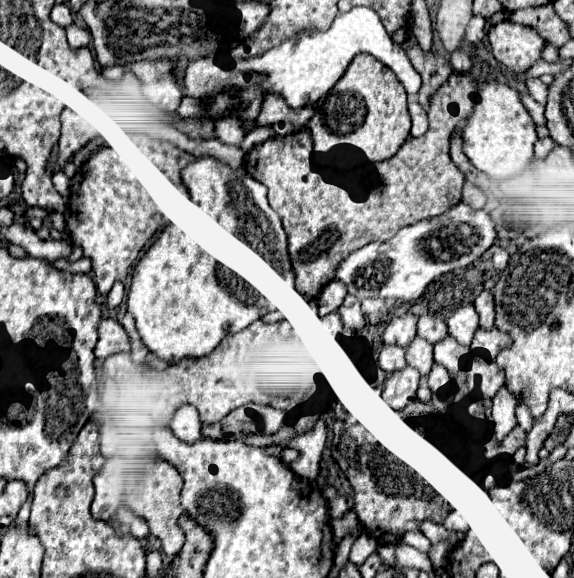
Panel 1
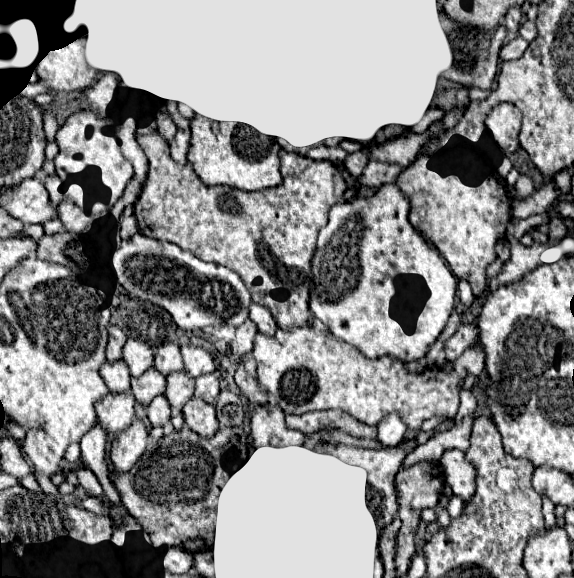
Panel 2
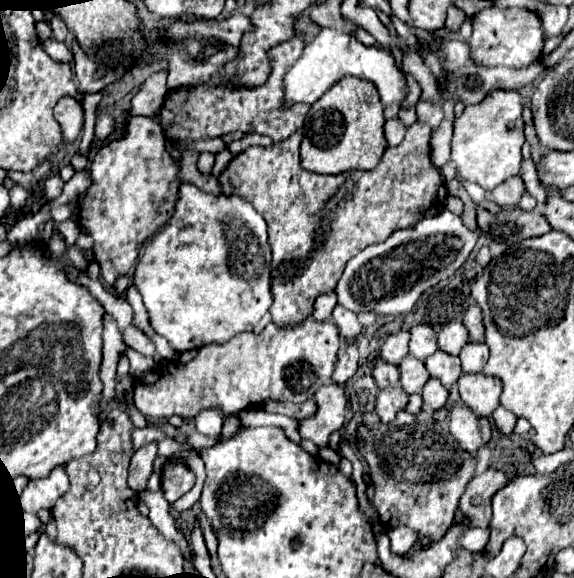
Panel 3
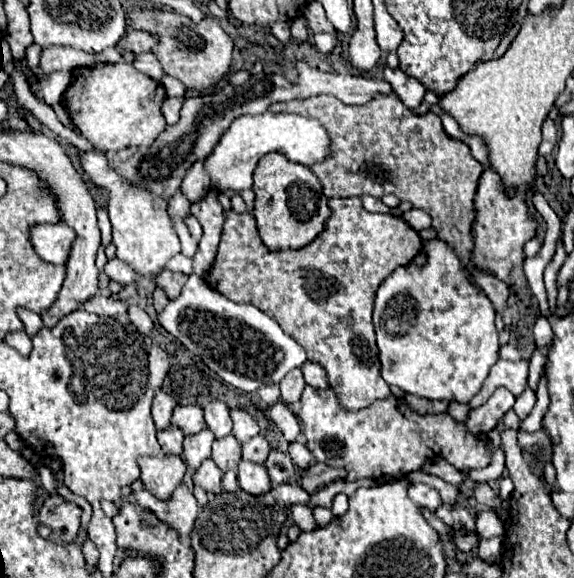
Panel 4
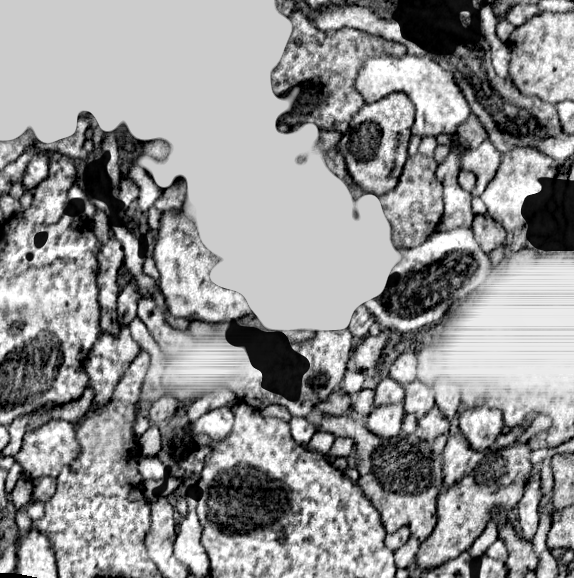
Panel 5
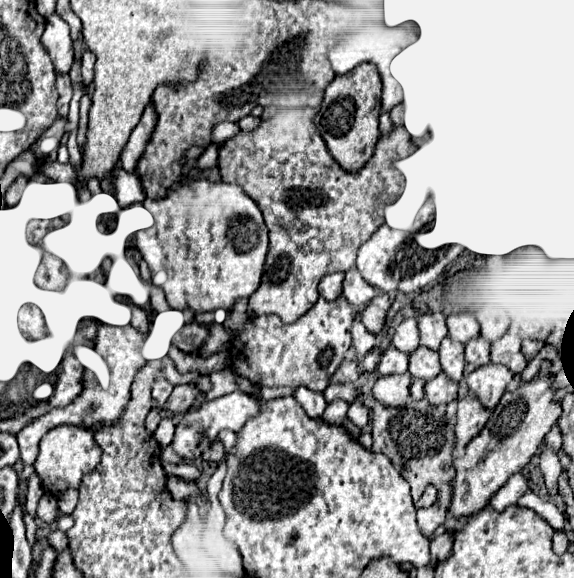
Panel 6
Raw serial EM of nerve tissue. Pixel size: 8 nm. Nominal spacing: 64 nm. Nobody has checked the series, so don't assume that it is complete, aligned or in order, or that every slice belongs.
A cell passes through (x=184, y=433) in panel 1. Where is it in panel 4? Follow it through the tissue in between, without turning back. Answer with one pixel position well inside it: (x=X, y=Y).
(x=422, y=496)

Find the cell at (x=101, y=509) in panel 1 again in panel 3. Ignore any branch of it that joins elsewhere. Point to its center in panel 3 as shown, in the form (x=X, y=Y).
(x=141, y=469)

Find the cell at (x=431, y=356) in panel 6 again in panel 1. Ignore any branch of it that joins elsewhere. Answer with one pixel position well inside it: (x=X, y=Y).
(x=420, y=355)

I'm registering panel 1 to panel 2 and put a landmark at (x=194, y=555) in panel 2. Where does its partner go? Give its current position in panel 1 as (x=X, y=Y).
(x=390, y=547)

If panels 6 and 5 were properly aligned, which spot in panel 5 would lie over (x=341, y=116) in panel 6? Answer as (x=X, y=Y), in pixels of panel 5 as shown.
(x=368, y=145)

